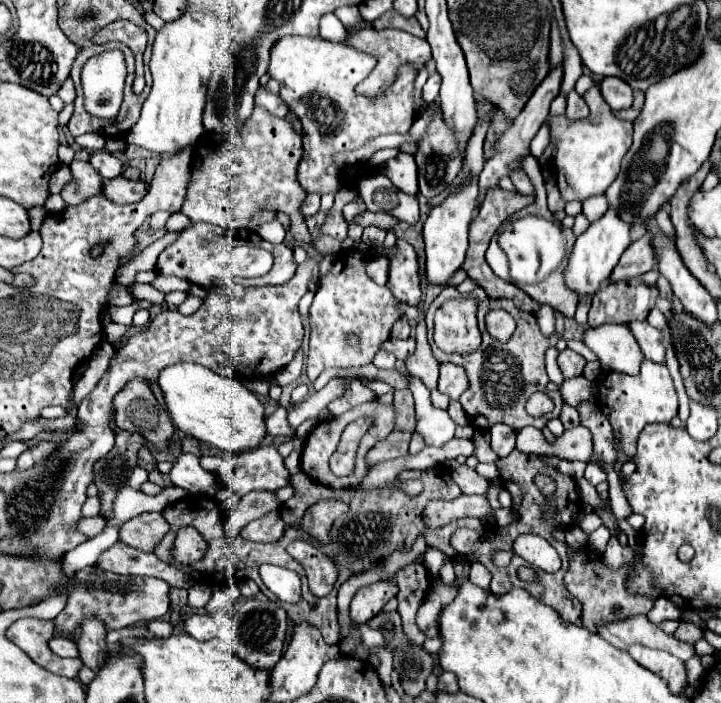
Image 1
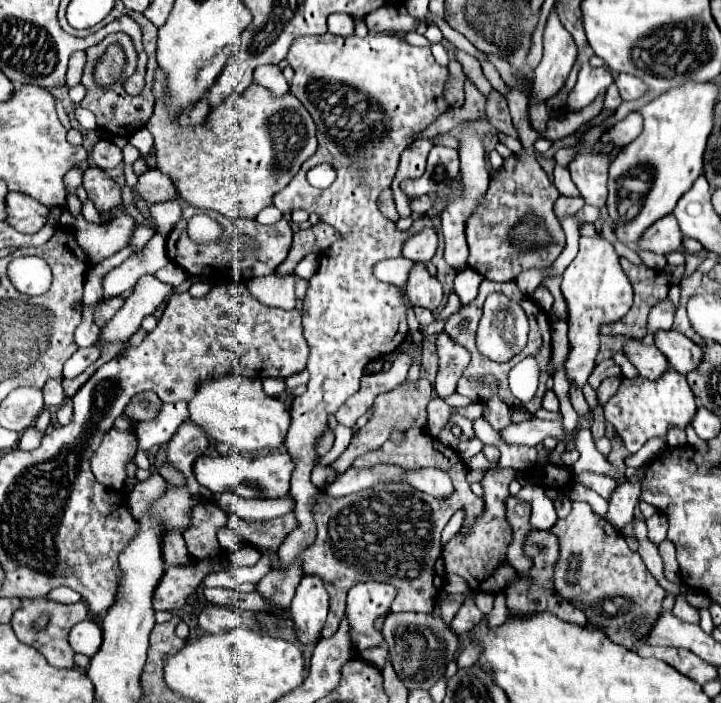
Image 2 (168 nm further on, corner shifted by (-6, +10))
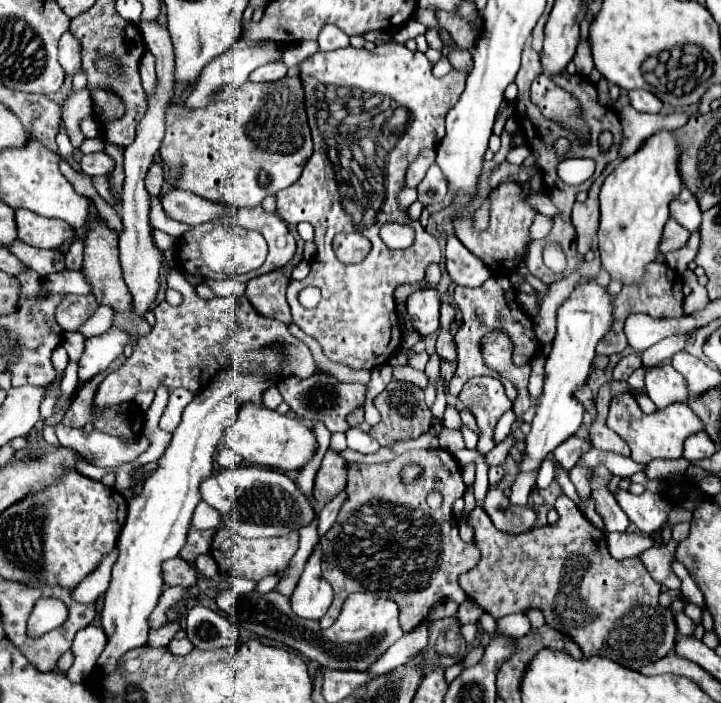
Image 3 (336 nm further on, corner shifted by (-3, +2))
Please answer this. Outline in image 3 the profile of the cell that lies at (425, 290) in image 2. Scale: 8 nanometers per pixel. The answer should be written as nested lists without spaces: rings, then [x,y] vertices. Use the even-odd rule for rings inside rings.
[[[416,290],[408,302],[406,312],[412,318],[412,326],[420,336],[430,336],[440,324],[440,298],[436,290]]]

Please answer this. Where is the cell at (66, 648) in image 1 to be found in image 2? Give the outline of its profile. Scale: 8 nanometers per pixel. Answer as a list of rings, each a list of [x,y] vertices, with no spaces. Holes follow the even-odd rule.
[[[91,618],[75,624],[71,628],[71,632],[69,632],[69,644],[71,644],[71,648],[75,652],[81,652],[81,654],[89,656],[89,658],[99,650],[101,640],[103,640],[101,638],[101,628]]]

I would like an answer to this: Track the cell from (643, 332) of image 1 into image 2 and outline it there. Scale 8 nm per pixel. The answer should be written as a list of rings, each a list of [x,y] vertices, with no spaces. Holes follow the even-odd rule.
[[[655,330],[653,342],[665,354],[671,368],[681,374],[695,370],[701,362],[701,348],[675,330]]]

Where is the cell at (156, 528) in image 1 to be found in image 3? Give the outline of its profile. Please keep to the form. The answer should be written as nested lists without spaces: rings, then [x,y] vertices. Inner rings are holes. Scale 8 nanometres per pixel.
[[[180,556],[166,560],[162,564],[162,578],[166,586],[182,586],[182,588],[192,588],[198,582],[198,572],[194,568],[190,568],[190,564],[186,560],[182,560]]]

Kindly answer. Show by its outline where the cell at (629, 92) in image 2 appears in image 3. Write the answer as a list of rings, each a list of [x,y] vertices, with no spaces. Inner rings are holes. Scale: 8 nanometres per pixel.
[[[632,90],[628,92],[628,96],[630,96],[630,104],[638,112],[660,112],[662,110],[662,102],[646,90]]]

